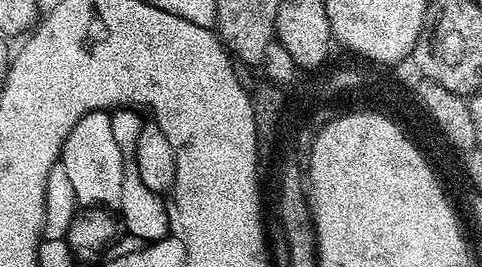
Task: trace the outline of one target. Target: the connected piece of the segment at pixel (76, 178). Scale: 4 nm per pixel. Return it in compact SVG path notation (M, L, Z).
M90 110L77 121L65 138L60 163L66 169L77 203L84 208L112 208L119 205L124 180L122 146L112 130L112 116L104 110Z

